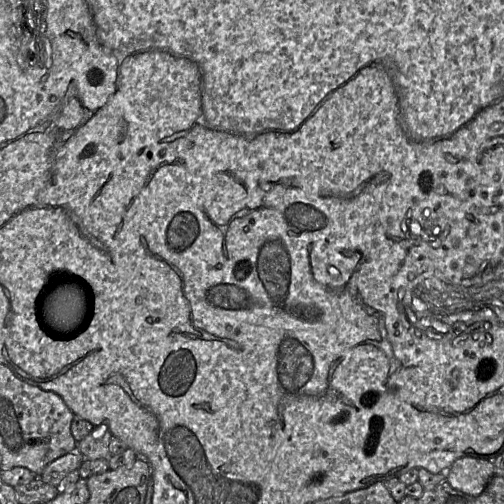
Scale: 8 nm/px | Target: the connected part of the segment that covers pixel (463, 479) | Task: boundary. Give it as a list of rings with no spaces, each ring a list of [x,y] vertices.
[[[464,456],[446,471],[446,480],[456,490],[478,497],[494,476],[494,464],[491,460]]]

